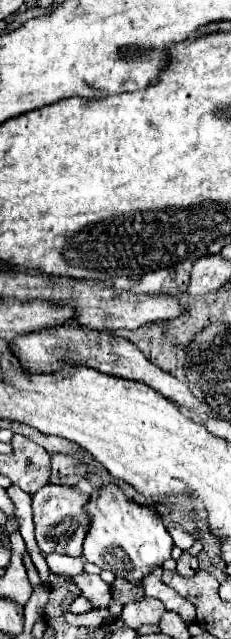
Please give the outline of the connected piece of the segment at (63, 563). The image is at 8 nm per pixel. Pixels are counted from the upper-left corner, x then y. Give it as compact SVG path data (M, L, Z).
M45 554L45 560L51 572L65 574L65 576L77 576L83 572L83 566L85 566L83 558L69 558L61 554Z

